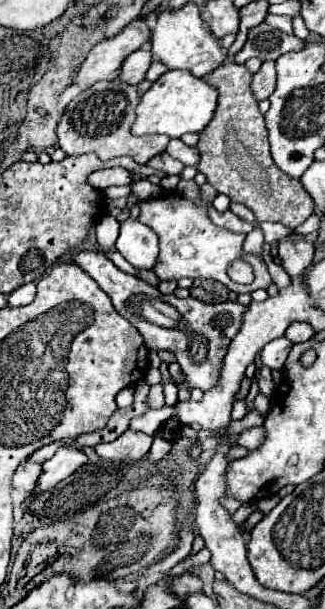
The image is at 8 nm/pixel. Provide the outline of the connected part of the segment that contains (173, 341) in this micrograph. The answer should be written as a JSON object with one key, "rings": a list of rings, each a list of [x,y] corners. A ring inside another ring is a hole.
{"rings":[[[76,253],[74,263],[80,265],[84,271],[90,271],[92,279],[110,295],[116,311],[128,319],[144,337],[144,343],[152,351],[172,351],[184,373],[184,387],[186,389],[200,389],[202,393],[214,389],[220,379],[220,369],[224,363],[224,355],[230,347],[232,337],[240,331],[242,315],[246,313],[248,305],[242,303],[204,303],[194,297],[178,299],[174,293],[164,295],[158,287],[148,285],[146,281],[122,273],[104,253]],[[152,317],[164,323],[152,323]]]}

